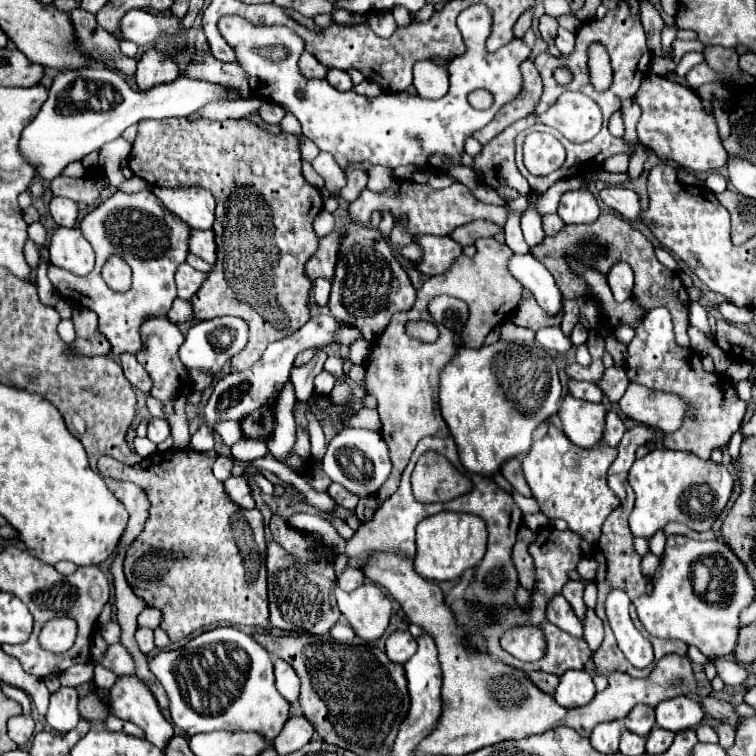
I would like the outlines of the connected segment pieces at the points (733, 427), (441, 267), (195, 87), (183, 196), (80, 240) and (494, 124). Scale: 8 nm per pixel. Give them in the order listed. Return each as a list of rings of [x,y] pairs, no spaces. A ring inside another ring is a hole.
[[[657,307],[652,312],[647,312],[642,322],[636,326],[636,336],[627,345],[627,351],[629,356],[625,370],[630,382],[664,392],[676,392],[684,398],[690,398],[692,404],[696,404],[698,420],[688,420],[684,428],[680,428],[674,434],[668,434],[664,438],[664,448],[688,450],[700,456],[702,460],[708,460],[712,450],[724,450],[728,446],[732,434],[740,430],[748,402],[738,398],[734,386],[724,374],[706,372],[702,368],[700,354],[696,356],[692,350],[682,350],[674,342],[672,320],[666,308]]]
[[[414,236],[414,242],[418,246],[422,246],[422,258],[420,262],[412,262],[412,266],[420,272],[420,274],[428,274],[428,276],[436,276],[440,272],[446,272],[452,264],[452,260],[456,260],[462,254],[462,246],[452,240],[450,236]]]
[[[76,68],[76,70],[58,72],[54,76],[54,82],[48,90],[48,98],[42,104],[40,112],[22,130],[18,148],[20,148],[22,158],[36,170],[36,176],[50,182],[50,180],[58,178],[68,164],[82,160],[86,154],[100,150],[104,144],[122,136],[122,132],[128,126],[144,120],[144,118],[170,118],[170,116],[182,116],[184,118],[184,116],[190,116],[208,102],[224,100],[226,90],[228,88],[216,88],[216,84],[200,84],[200,80],[180,80],[180,78],[176,78],[174,82],[160,84],[160,86],[154,86],[154,88],[144,90],[144,92],[136,92],[128,86],[124,76],[120,76],[118,72],[112,72],[108,68]],[[78,78],[88,78],[92,82],[110,84],[112,90],[114,90],[116,104],[106,112],[78,110],[70,116],[62,116],[58,102],[66,92],[70,92],[72,84]]]
[[[154,186],[152,192],[162,200],[162,204],[182,218],[190,228],[210,230],[214,220],[214,198],[204,188],[160,188]]]
[[[56,228],[48,252],[52,264],[76,276],[86,276],[94,268],[94,250],[80,228]]]
[[[524,60],[520,64],[520,72],[522,72],[522,80],[524,80],[520,94],[512,102],[508,102],[504,106],[504,112],[498,112],[490,124],[486,124],[482,130],[472,134],[472,138],[476,138],[480,144],[488,144],[488,140],[492,140],[504,128],[508,128],[514,120],[520,120],[534,112],[534,108],[540,100],[540,92],[542,92],[540,74],[536,72],[536,66],[532,60]]]

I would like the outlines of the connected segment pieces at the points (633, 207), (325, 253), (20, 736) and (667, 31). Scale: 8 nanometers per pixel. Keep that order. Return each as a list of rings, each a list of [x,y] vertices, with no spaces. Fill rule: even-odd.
[[[602,188],[598,192],[598,196],[602,198],[602,202],[616,210],[618,214],[622,214],[626,220],[640,220],[642,216],[642,208],[640,208],[640,202],[638,202],[638,196],[636,192],[628,190],[628,188]]]
[[[332,232],[324,238],[320,238],[318,250],[312,254],[312,258],[306,262],[306,274],[310,280],[316,278],[332,278],[334,266],[336,266],[336,250],[340,244],[340,232]]]
[[[16,716],[8,720],[8,736],[18,744],[18,746],[28,746],[34,734],[34,720],[26,716]]]
[[[664,24],[661,32],[662,46],[666,48],[666,52],[670,52],[670,59],[673,58],[672,42],[674,42],[674,38],[676,38],[676,32],[678,32],[678,28],[676,28],[676,26],[668,26],[668,24]]]

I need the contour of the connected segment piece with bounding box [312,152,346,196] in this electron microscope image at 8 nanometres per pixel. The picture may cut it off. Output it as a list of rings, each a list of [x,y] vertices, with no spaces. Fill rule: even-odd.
[[[320,152],[312,160],[312,166],[324,178],[324,188],[328,190],[330,196],[336,196],[342,190],[342,186],[346,184],[344,170],[336,164],[336,160],[332,160],[332,156],[328,156],[328,152]]]

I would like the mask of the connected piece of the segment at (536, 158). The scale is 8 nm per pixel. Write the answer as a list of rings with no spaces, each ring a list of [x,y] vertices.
[[[530,132],[524,138],[524,166],[534,176],[546,176],[564,164],[564,146],[552,136]]]

